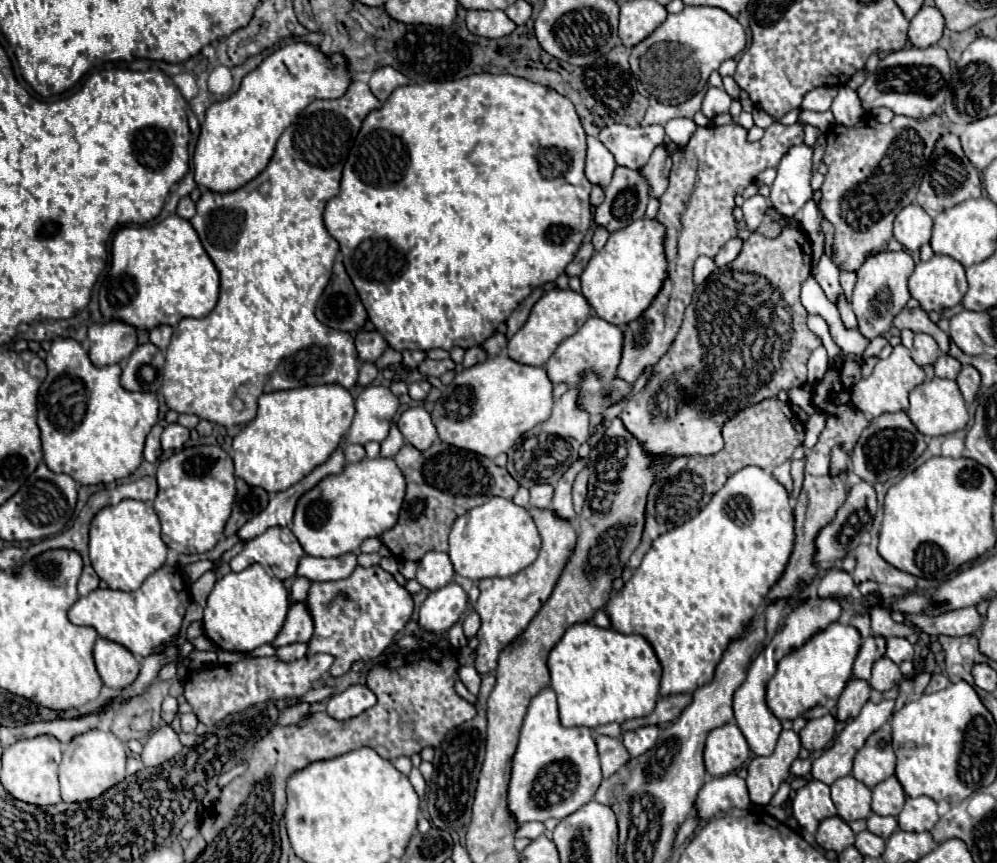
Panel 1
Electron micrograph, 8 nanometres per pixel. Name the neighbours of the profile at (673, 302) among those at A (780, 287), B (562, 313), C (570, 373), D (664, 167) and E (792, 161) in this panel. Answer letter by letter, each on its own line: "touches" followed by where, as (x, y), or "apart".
A: touches (679, 328)
B: apart
C: touches (621, 352)
D: touches (670, 169)
E: touches (786, 153)

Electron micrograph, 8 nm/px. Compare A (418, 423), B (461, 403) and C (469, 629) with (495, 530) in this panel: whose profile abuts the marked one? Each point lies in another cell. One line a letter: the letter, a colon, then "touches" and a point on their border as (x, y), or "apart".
A: apart
B: apart
C: apart

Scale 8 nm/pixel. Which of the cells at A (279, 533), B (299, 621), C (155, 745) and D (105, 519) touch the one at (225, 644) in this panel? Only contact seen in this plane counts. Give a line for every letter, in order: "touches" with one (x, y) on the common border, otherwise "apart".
A: touches (260, 564)
B: touches (282, 625)
C: apart
D: apart

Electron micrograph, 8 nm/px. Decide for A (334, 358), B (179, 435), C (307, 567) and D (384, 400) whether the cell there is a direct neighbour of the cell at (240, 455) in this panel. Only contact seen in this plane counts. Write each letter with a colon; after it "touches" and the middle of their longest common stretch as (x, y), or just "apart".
A: touches (312, 385)
B: apart
C: apart
D: touches (352, 420)

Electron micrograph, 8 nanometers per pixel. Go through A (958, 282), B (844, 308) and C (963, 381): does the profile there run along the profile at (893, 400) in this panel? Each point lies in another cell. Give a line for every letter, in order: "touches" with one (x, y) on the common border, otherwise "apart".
A: apart
B: apart
C: apart

